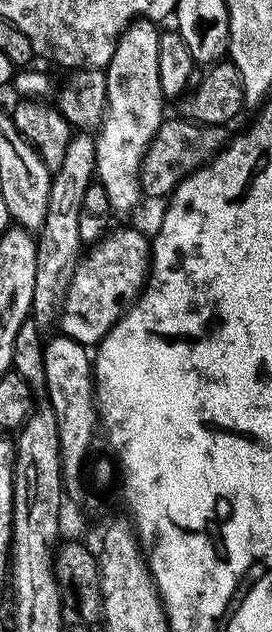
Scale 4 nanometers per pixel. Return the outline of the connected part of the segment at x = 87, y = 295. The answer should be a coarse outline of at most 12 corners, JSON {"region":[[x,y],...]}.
{"region":[[116,226],[77,259],[58,328],[95,346],[144,291],[152,245]]}

